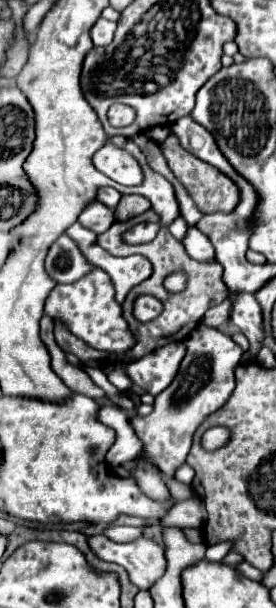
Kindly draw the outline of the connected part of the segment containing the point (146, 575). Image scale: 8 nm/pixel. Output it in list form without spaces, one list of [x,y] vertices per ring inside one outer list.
[[[88,537],[90,549],[102,561],[114,561],[128,571],[138,589],[150,589],[166,571],[164,545],[150,537],[138,537],[132,543],[114,543],[106,537]]]

